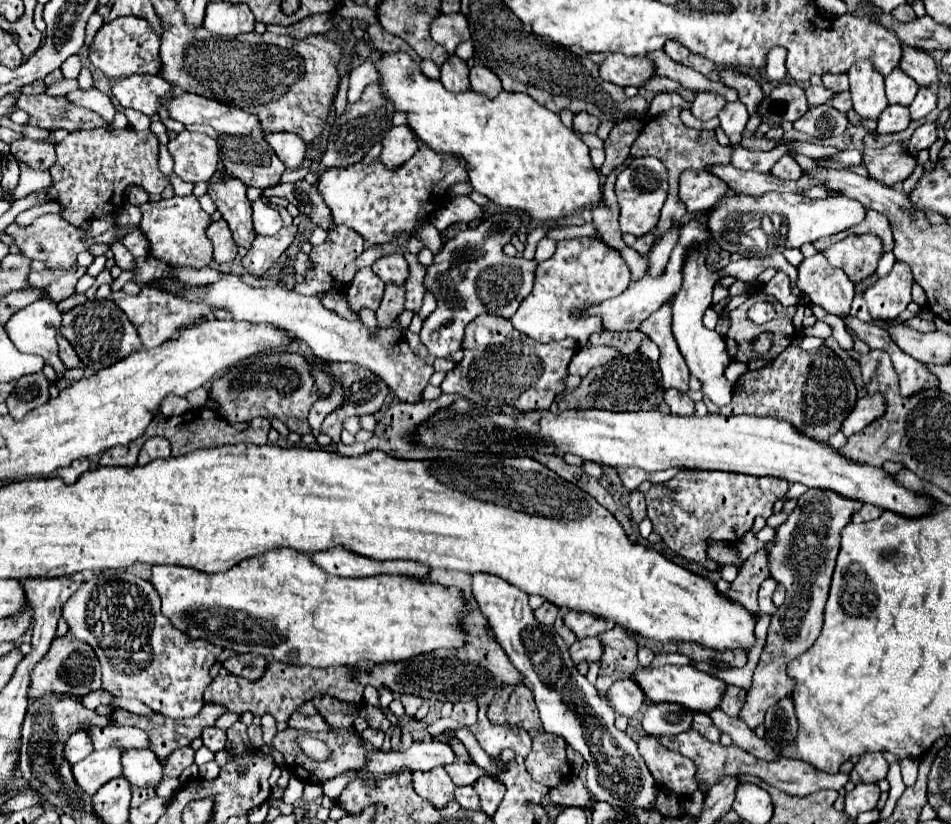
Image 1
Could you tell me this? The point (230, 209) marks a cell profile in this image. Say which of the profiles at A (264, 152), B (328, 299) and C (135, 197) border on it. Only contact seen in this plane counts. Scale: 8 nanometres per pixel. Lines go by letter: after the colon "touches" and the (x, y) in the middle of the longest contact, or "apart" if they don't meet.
A: touches (236, 178)
B: apart
C: apart

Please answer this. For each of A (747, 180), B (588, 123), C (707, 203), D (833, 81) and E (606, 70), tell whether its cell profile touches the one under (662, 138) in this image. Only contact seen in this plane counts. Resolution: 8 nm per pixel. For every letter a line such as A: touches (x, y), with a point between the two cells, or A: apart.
A: touches (718, 163)
B: apart
C: touches (678, 187)
D: apart
E: apart

